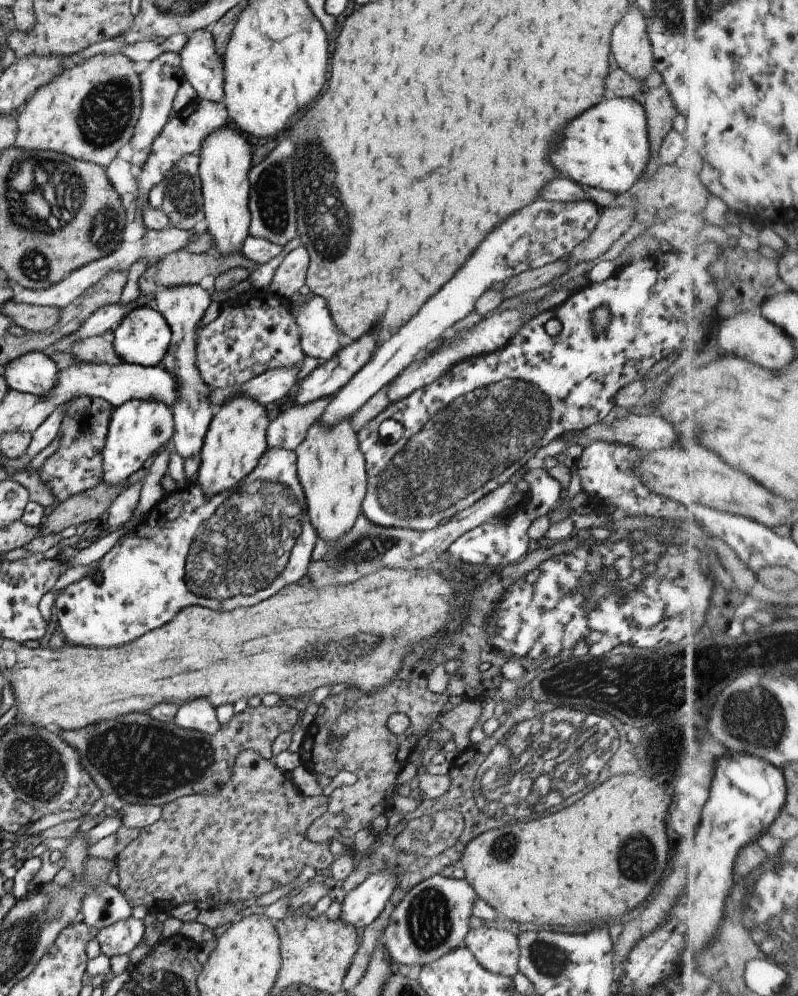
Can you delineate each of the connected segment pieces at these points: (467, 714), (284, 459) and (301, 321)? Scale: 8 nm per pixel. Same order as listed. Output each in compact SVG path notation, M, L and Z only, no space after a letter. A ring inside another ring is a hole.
M463 700L460 705L454 705L450 711L443 712L436 720L436 726L447 728L453 734L457 753L472 744L470 731L474 727L482 726L482 707L482 702Z
M268 447L258 461L258 466L250 474L247 474L242 482L236 486L231 486L228 490L206 496L202 487L192 481L187 486L180 489L176 488L171 493L165 494L163 499L158 501L137 525L120 536L118 542L97 563L94 563L95 574L92 573L82 578L82 580L74 582L74 584L69 584L68 587L58 593L52 608L52 614L56 626L60 626L60 630L64 634L65 642L88 646L88 648L90 646L110 648L110 646L128 644L128 642L140 638L142 634L164 626L182 609L196 605L199 607L206 606L210 610L220 610L222 608L222 612L224 612L224 610L234 610L238 606L254 606L254 604L274 596L284 586L304 579L308 565L311 563L312 550L314 550L318 536L307 511L305 492L298 478L296 461L297 456L293 450L282 447Z
M302 290L309 298L299 307L294 307L291 300L288 306L295 316L301 345L306 356L328 360L338 354L345 341L336 335L332 324L333 313L329 311L326 301L310 290Z

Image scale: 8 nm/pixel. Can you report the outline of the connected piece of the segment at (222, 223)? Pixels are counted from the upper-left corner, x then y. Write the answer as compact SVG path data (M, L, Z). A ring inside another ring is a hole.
M231 124L222 125L201 140L198 156L205 212L203 225L213 236L215 242L213 252L216 254L227 255L240 251L241 244L249 235L251 214L248 208L250 198L248 173L252 166L252 148L254 148L252 142L254 138L248 140L248 137Z

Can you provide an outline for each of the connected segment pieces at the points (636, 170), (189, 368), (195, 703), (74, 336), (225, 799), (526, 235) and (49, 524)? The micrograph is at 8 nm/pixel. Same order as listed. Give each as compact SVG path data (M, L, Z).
M632 97L604 98L602 102L598 102L598 106L592 106L590 110L574 118L574 122L566 124L556 144L558 146L552 150L550 156L552 164L556 166L558 172L568 176L570 180L610 192L622 193L633 190L639 185L641 174L648 164L651 153L644 107Z
M180 285L161 289L154 294L156 310L166 319L171 328L171 343L163 358L162 368L166 369L176 381L177 397L173 404L175 433L170 440L172 448L178 451L183 460L201 452L212 417L218 412L210 402L210 387L202 378L197 367L197 340L200 320L204 318L211 303L211 294L200 285Z
M196 698L182 704L176 712L174 722L180 728L196 729L211 735L217 733L221 725L216 716L216 708L206 698Z
M141 295L128 304L114 303L99 308L80 328L69 334L66 338L59 340L57 343L50 345L44 350L44 354L52 358L53 354L58 352L68 352L70 347L76 341L104 334L108 329L114 329L120 324L120 321L130 314L137 306L146 304L147 295Z
M244 749L237 754L233 766L232 774L229 781L221 786L214 794L207 795L188 795L180 797L178 800L166 803L162 806L163 811L161 817L150 826L143 828L140 835L135 841L130 842L122 851L118 853L117 870L120 878L119 889L122 891L123 897L130 903L130 906L145 905L148 912L157 915L160 912L170 913L173 908L185 902L192 902L200 909L213 909L221 907L230 901L250 900L250 898L259 898L262 894L274 890L278 886L286 886L294 881L294 879L302 872L302 868L309 864L315 870L324 870L330 868L335 858L330 853L330 842L315 843L307 837L307 828L326 812L328 808L329 798L324 795L309 797L304 796L293 783L291 773L283 772L271 761L266 760L260 753L250 749Z
M590 199L570 202L534 200L530 206L500 222L486 236L482 246L478 246L478 250L466 260L462 270L458 270L458 274L450 278L450 282L446 282L446 286L442 286L442 290L438 290L438 294L434 294L434 298L430 298L430 302L426 302L410 322L382 340L371 359L335 394L318 422L331 427L346 417L350 418L378 390L392 383L422 352L430 349L450 326L470 314L486 290L524 271L566 258L593 233L603 210Z
M138 475L134 479L128 480L124 485L109 485L102 481L93 489L59 502L50 515L45 516L41 534L60 533L72 524L77 527L85 522L93 523L96 527L100 516L109 510L116 497L131 486L137 477Z

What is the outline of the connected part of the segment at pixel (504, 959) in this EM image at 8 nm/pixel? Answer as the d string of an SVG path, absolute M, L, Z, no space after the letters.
M487 926L470 928L463 940L463 946L487 971L511 979L519 971L518 941L513 932Z

